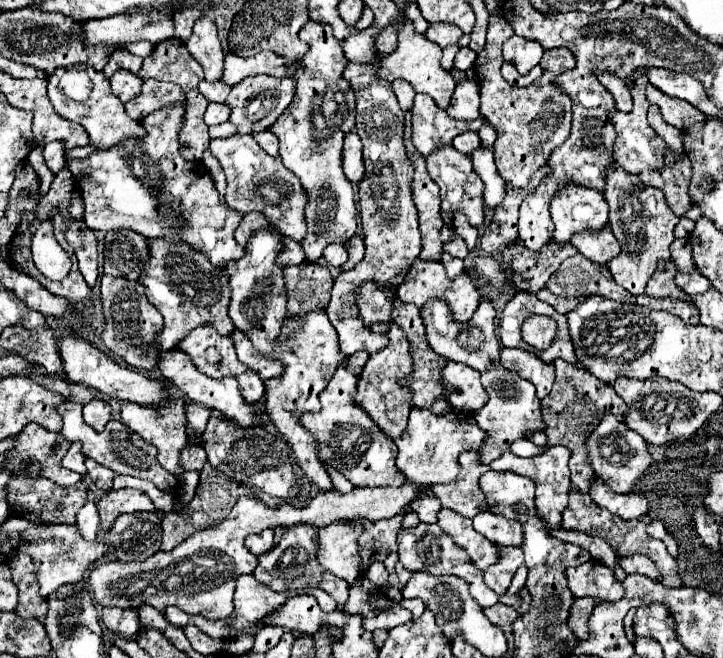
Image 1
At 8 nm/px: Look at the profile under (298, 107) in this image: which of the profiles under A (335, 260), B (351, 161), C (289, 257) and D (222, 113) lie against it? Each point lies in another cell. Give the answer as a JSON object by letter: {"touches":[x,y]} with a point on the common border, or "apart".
{"A":{"touches":[331,244]},"B":{"touches":[341,156]},"C":{"touches":[302,250]},"D":"apart"}

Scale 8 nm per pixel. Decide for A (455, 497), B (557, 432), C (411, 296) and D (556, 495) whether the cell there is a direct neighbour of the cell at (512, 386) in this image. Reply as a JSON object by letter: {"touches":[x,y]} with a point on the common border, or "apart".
{"A":{"touches":[482,462]},"B":{"touches":[542,415]},"C":{"touches":[450,309]},"D":{"touches":[498,457]}}

